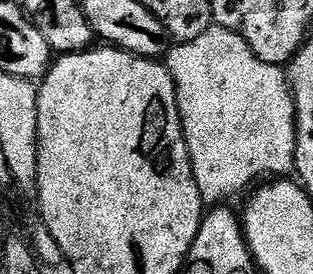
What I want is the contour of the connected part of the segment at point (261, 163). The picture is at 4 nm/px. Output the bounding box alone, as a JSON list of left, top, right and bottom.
[167,26,283,206]

